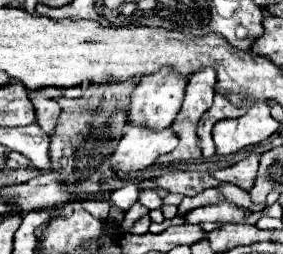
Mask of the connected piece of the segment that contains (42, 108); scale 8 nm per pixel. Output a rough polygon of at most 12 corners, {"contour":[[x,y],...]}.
{"contour":[[34,96],[36,120],[46,134],[56,126],[62,108],[56,100]]}

